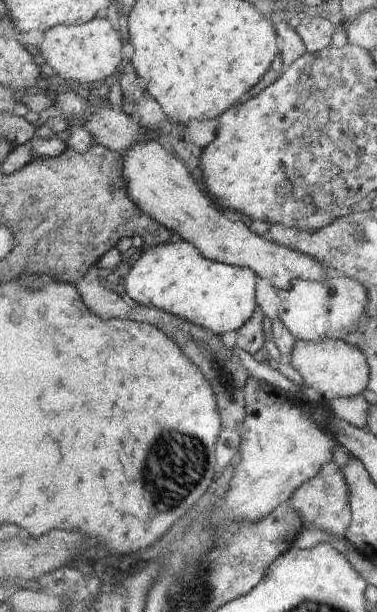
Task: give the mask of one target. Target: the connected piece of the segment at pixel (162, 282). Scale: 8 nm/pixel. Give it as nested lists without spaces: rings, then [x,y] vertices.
[[[180,239],[177,242],[166,242],[147,248],[130,267],[123,287],[125,294],[139,306],[158,307],[163,312],[178,316],[203,330],[208,330],[214,335],[235,332],[251,318],[256,304],[254,300],[256,274],[248,268],[218,263],[203,258],[202,254],[190,242]]]

